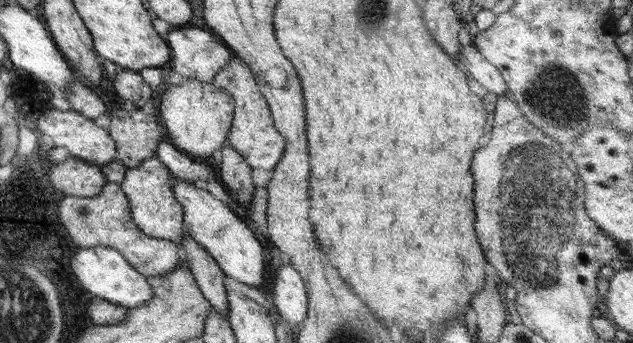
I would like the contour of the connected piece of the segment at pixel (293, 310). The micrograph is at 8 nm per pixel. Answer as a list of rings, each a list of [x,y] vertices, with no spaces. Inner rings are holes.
[[[287,261],[272,280],[273,309],[286,322],[300,325],[307,317],[308,295],[300,273]]]

